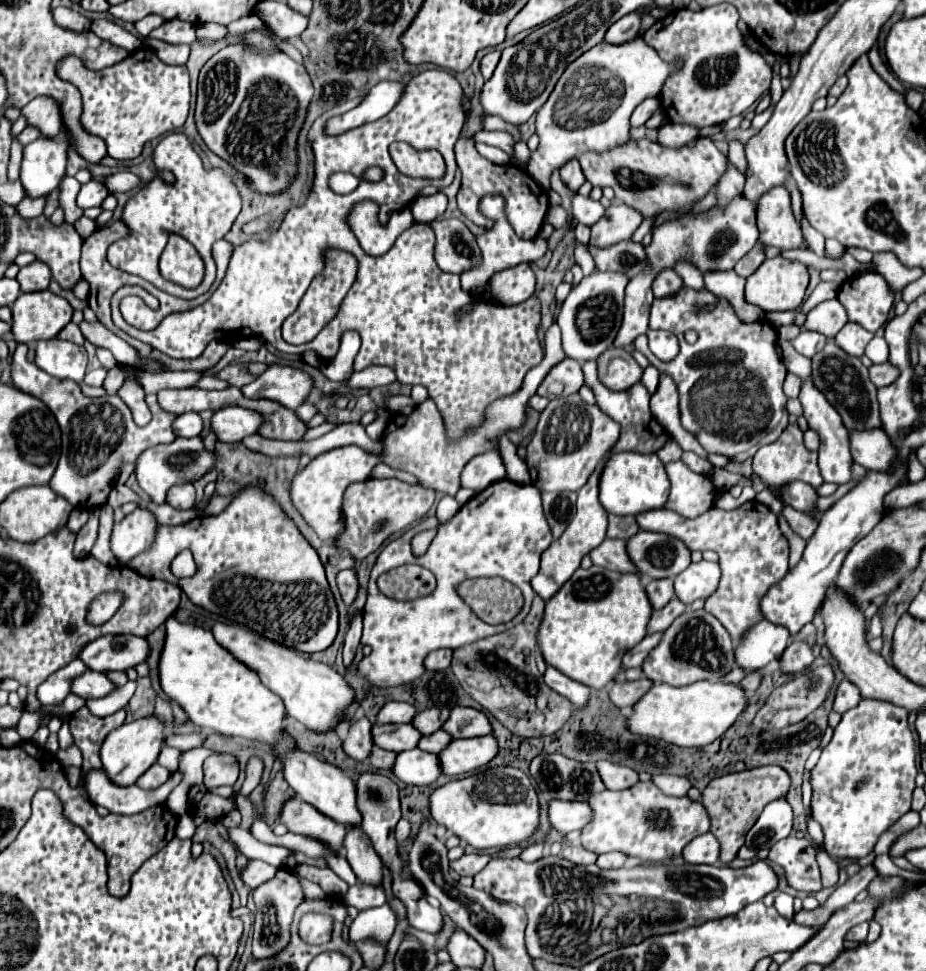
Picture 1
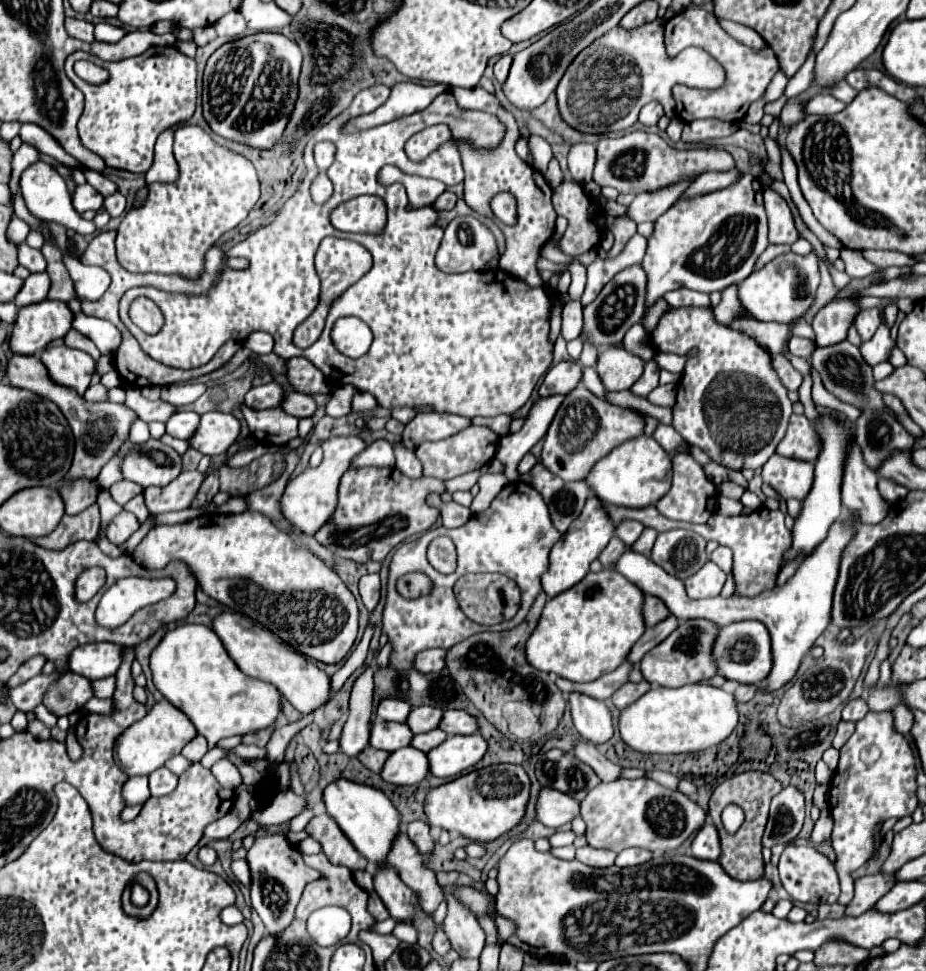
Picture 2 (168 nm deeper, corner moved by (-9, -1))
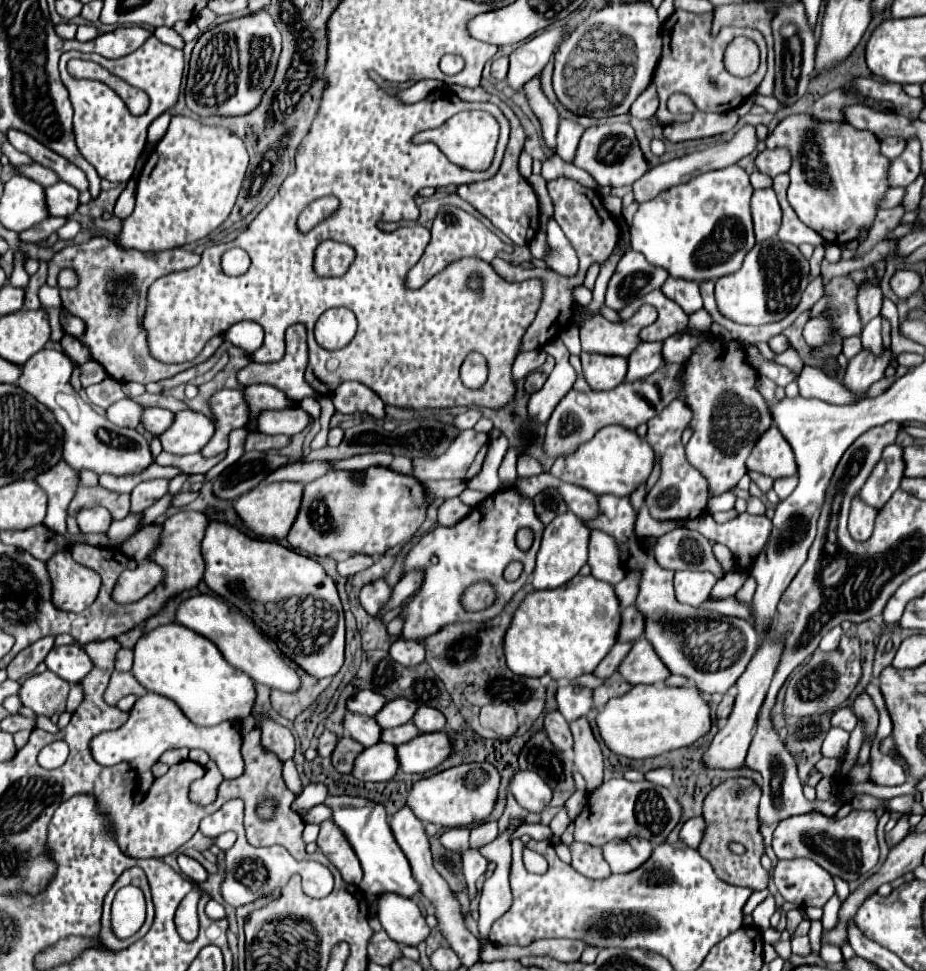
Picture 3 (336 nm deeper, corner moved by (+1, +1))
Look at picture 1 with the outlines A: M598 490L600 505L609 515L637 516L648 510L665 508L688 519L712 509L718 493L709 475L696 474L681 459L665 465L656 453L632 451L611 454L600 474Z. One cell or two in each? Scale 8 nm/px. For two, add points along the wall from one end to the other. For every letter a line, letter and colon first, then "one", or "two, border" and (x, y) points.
A: two, border (665, 465), (664, 468), (669, 481), (669, 491), (663, 507)

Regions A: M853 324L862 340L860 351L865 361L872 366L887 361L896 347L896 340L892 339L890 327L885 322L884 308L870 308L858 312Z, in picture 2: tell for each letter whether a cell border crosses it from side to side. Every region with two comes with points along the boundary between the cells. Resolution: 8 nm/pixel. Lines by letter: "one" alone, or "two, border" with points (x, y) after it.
A: two, border (878, 308), (880, 322), (874, 333), (862, 342)

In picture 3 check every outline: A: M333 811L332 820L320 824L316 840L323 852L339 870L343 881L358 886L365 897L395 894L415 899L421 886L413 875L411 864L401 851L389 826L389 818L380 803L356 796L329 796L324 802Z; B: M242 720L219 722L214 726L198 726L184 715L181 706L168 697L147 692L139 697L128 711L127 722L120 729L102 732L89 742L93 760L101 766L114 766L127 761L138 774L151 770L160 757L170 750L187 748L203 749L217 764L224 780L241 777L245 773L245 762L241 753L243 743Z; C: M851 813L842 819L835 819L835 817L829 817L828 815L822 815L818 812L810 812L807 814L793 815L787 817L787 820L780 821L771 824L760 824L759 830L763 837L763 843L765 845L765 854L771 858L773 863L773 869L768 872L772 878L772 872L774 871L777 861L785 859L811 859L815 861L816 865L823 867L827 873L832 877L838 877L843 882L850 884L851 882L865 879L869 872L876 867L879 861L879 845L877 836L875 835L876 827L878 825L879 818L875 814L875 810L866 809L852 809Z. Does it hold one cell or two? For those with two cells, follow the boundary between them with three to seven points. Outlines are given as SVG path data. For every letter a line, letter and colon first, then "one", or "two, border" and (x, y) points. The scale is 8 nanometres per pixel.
A: two, border (332, 819), (344, 834), (360, 863), (363, 874), (358, 886)
B: one
C: two, border (778, 824), (772, 833), (771, 847), (779, 859)

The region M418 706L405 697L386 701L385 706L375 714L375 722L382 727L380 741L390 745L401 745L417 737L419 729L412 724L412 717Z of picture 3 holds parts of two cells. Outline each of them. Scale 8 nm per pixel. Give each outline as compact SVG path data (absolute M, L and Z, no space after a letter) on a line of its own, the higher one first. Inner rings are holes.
M396 697L386 701L385 706L380 709L379 713L375 714L374 719L382 729L392 729L412 722L416 709L418 706L414 701L405 697Z
M409 722L405 723L405 725L393 727L392 729L382 729L380 741L397 746L406 741L410 741L412 737L417 737L419 733L419 729L415 728L415 724Z

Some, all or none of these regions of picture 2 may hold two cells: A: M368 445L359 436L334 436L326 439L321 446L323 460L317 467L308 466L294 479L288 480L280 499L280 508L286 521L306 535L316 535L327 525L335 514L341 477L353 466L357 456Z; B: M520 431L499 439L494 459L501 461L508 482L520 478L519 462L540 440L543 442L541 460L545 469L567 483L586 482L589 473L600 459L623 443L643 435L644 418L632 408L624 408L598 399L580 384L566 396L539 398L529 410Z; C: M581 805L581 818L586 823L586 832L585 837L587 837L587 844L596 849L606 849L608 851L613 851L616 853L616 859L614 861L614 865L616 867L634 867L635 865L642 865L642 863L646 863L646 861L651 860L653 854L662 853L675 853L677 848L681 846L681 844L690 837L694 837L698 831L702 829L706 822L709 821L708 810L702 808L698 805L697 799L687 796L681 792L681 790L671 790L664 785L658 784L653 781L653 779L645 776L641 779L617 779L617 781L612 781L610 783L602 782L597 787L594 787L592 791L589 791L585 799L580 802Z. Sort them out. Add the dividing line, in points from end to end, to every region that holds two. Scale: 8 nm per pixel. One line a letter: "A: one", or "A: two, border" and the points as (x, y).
A: one
B: two, border (564, 396), (541, 437), (542, 439)
C: two, border (653, 853), (650, 850), (637, 846), (625, 848), (616, 854)

